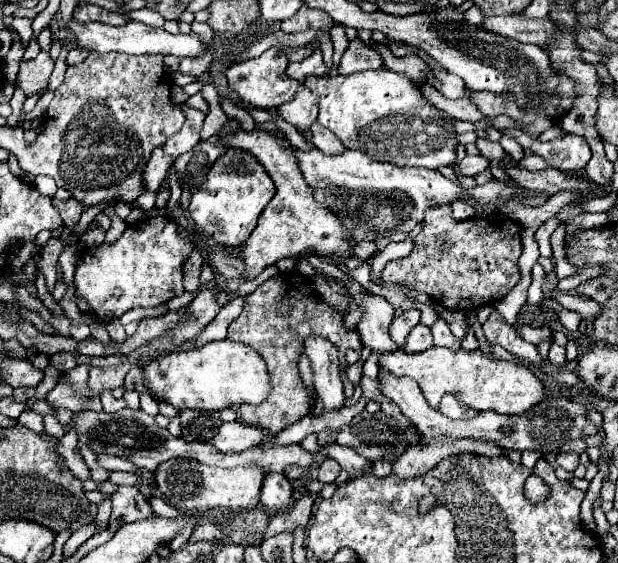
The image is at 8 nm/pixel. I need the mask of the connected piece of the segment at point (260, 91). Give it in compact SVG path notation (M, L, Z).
M276 47L264 51L260 57L256 59L248 59L244 63L236 63L232 65L228 71L226 71L226 77L228 77L228 87L238 93L240 101L256 107L256 109L272 109L276 105L282 105L282 103L288 103L292 101L292 97L296 95L300 83L298 81L292 81L284 75L286 71L286 65L288 65L288 59L286 55L282 55Z

